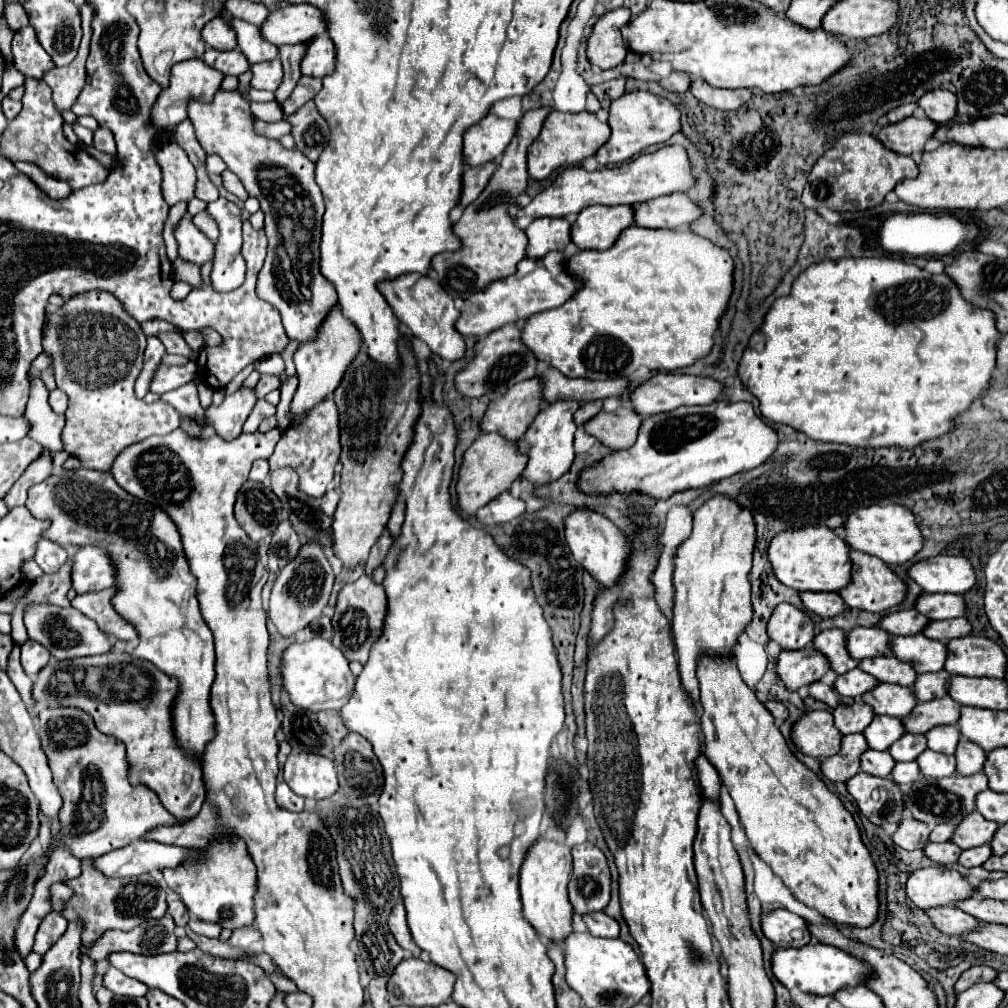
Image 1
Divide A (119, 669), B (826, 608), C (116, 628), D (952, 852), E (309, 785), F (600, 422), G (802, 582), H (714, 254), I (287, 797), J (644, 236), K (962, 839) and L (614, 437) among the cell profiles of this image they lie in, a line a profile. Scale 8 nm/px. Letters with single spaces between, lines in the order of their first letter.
A
B
C
D
E
F L
G
H J
I
K

